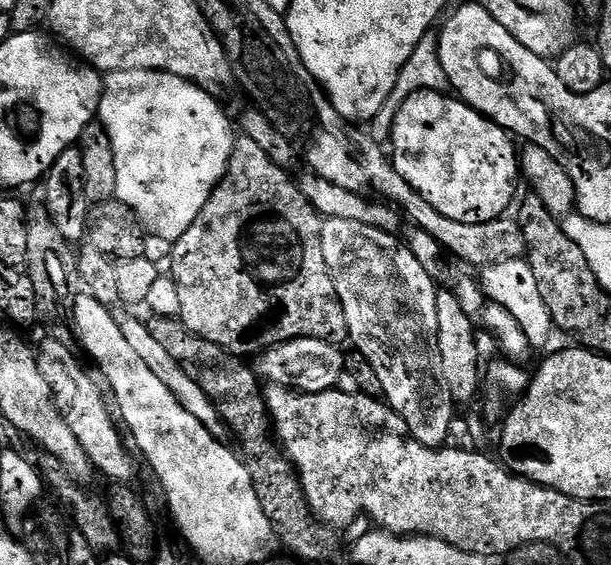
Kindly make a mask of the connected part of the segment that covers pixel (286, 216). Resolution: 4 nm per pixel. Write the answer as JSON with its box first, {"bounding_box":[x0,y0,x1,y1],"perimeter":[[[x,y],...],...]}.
{"bounding_box":[171,133,349,357],"perimeter":[[[244,133],[238,134],[233,140],[231,157],[224,177],[217,182],[217,187],[211,193],[207,205],[203,205],[199,217],[195,217],[191,229],[187,229],[187,233],[183,233],[183,237],[179,237],[172,244],[173,271],[171,271],[171,277],[179,289],[181,324],[187,329],[191,329],[191,333],[195,333],[207,341],[215,341],[215,345],[227,349],[232,355],[250,357],[249,355],[254,354],[253,356],[256,356],[269,347],[286,343],[292,339],[341,341],[341,338],[344,340],[349,333],[347,317],[343,313],[343,305],[337,296],[335,281],[327,269],[327,261],[323,261],[322,216],[318,215],[317,210],[309,204],[307,197],[303,197],[300,186],[289,174],[290,172],[286,168],[275,165],[275,161],[271,161],[271,157],[267,157],[267,153],[263,153],[263,149],[259,149],[259,145],[255,145],[255,141],[251,141],[251,137],[247,137]]]}

